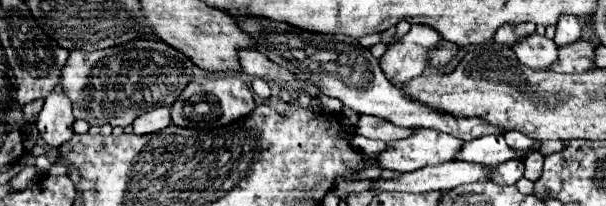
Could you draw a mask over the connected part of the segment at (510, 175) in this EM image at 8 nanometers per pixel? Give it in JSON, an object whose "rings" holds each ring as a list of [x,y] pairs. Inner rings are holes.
{"rings":[[[509,160],[493,168],[493,182],[515,184],[523,176],[523,160]]]}

